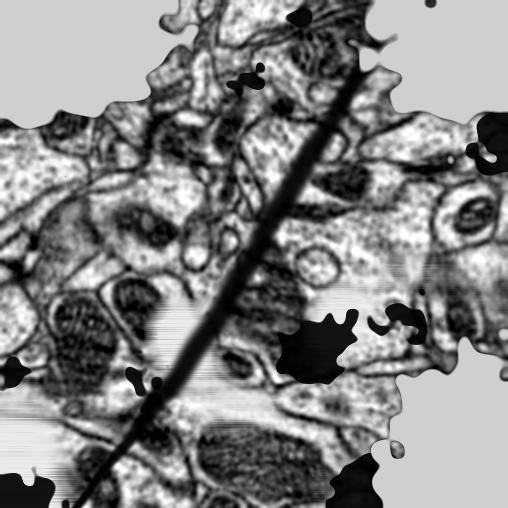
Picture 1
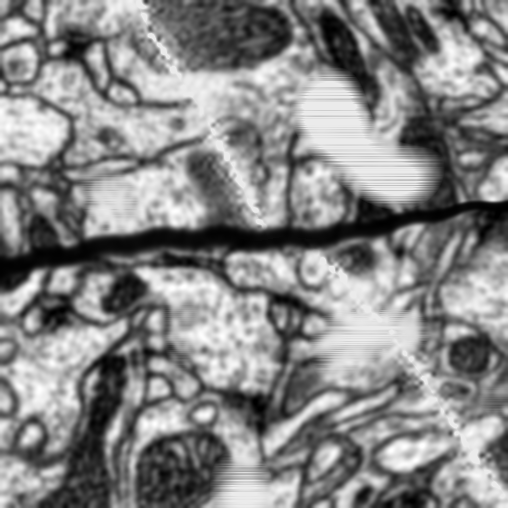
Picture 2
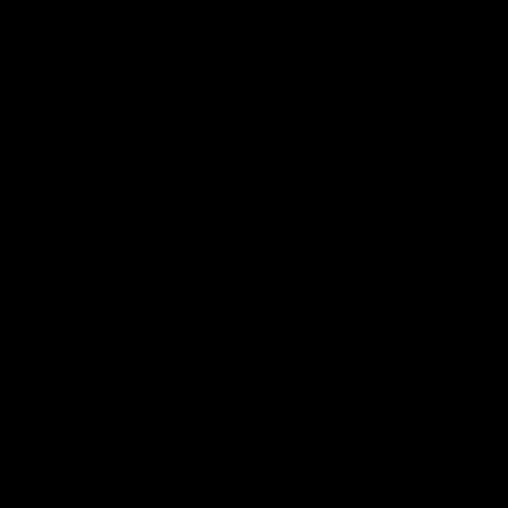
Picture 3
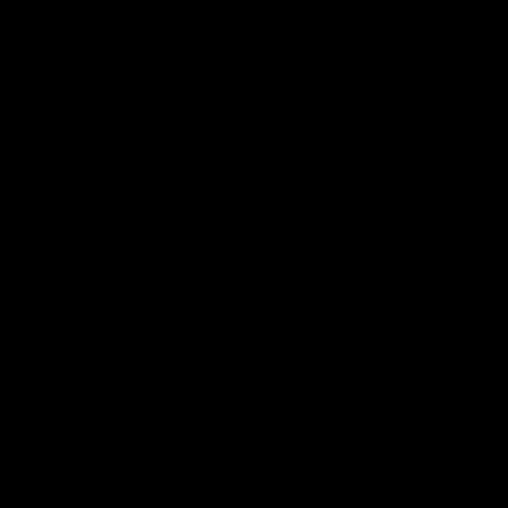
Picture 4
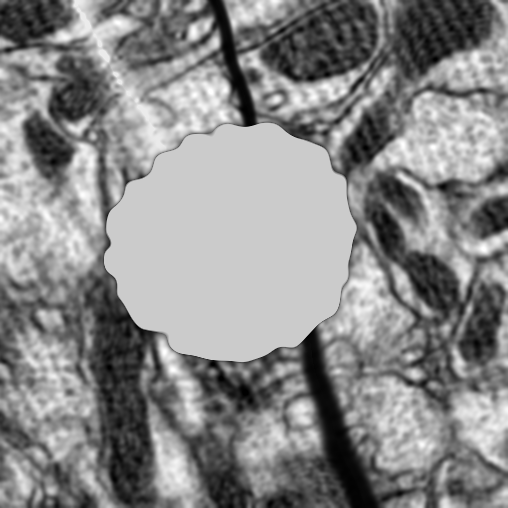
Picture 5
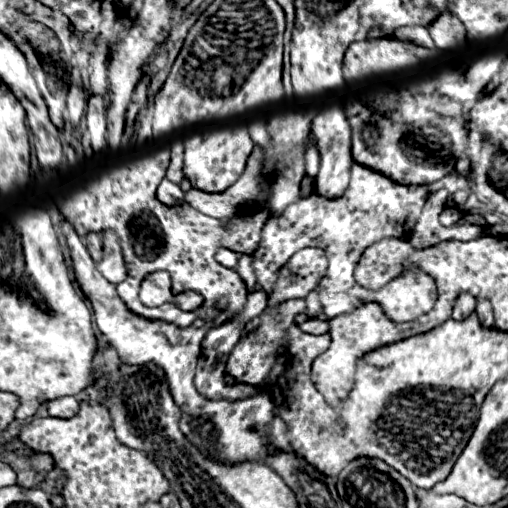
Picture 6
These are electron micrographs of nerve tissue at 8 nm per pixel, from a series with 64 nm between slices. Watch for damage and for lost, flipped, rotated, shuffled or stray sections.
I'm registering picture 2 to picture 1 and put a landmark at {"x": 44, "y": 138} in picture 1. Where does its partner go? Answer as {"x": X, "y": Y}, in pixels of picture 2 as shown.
{"x": 488, "y": 332}

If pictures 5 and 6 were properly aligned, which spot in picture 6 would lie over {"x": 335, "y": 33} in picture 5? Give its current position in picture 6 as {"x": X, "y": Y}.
{"x": 229, "y": 30}

